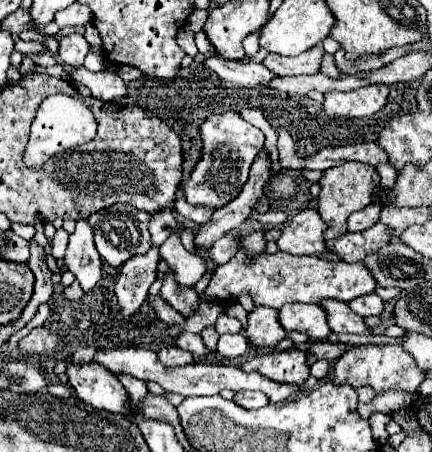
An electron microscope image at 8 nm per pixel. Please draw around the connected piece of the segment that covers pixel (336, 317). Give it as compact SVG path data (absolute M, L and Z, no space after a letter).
M326 299L326 303L320 303L328 317L328 327L332 333L370 333L370 329L364 325L364 319L358 317L346 303L338 303L336 299Z

